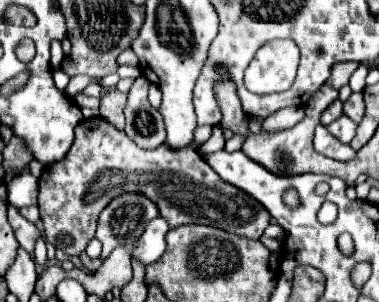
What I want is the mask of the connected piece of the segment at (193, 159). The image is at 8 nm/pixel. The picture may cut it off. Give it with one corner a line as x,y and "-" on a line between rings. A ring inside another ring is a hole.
97,116
83,120
75,128
75,142
67,156
57,164
47,166
39,178
39,210
45,224
45,238
65,254
83,254
89,240
95,236
95,224
101,210
109,204
113,196
119,196
121,192
145,192
145,196
157,202
161,216
169,220
171,228
183,224
207,224
225,228
227,232
237,232
239,236
247,236
251,240
259,240
259,236
271,222
269,212
265,212
261,204
257,204
257,200
221,180
217,172
193,148
183,148
183,152
169,152
163,144
155,150
143,150
133,144
133,140
129,140
125,132
117,132
117,128

